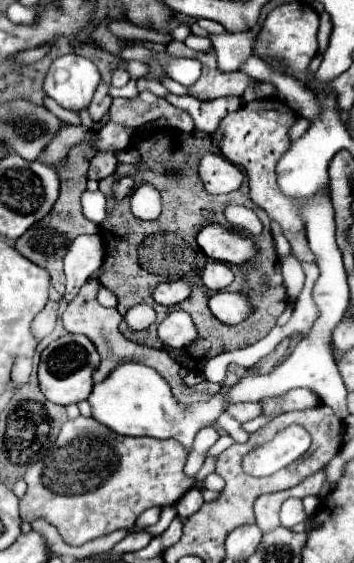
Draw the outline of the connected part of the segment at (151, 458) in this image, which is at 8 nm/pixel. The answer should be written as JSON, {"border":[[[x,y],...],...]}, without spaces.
{"border":[[[78,416],[76,420],[64,422],[54,448],[26,472],[24,480],[28,484],[28,490],[20,500],[20,516],[28,522],[32,522],[34,518],[44,518],[58,528],[66,544],[82,546],[84,542],[106,536],[118,528],[132,528],[136,518],[148,508],[172,506],[196,486],[198,490],[204,490],[204,484],[196,482],[196,478],[186,476],[186,458],[186,448],[174,438],[158,440],[148,436],[120,436],[94,418]]]}

